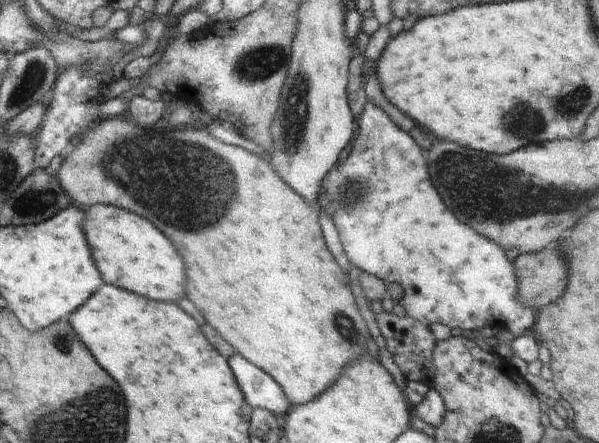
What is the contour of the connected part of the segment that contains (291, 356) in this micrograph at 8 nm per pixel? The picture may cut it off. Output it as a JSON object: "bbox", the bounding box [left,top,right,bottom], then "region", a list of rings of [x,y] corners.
{"bbox":[53,113,372,408],"region":[[[127,113],[109,117],[109,120],[105,116],[105,120],[100,120],[101,122],[93,122],[93,126],[89,126],[89,131],[81,137],[81,141],[73,145],[72,150],[54,165],[53,169],[63,190],[70,196],[74,205],[84,208],[93,204],[118,206],[155,222],[155,226],[181,252],[179,256],[183,258],[183,266],[185,266],[185,274],[187,274],[187,298],[195,304],[195,308],[199,312],[205,314],[205,320],[225,338],[227,344],[231,344],[235,348],[237,354],[241,354],[243,358],[247,358],[249,362],[259,366],[261,370],[265,370],[281,386],[281,390],[291,400],[292,408],[299,404],[307,404],[313,398],[317,398],[319,394],[323,394],[339,378],[341,370],[349,362],[359,360],[368,354],[367,344],[372,337],[369,334],[367,322],[363,320],[363,316],[357,308],[355,295],[351,294],[351,290],[349,290],[347,274],[339,268],[339,264],[335,262],[335,258],[331,256],[331,252],[325,244],[319,225],[319,214],[322,208],[317,201],[303,202],[303,198],[273,172],[273,168],[269,166],[267,160],[243,150],[240,146],[229,146],[229,144],[219,142],[219,139],[208,132],[206,126],[197,128],[179,125],[167,128],[162,127],[161,124],[156,124],[157,128],[155,126],[138,126]]]}

